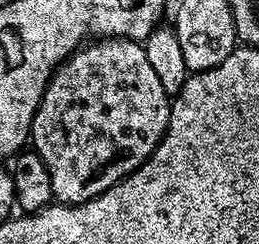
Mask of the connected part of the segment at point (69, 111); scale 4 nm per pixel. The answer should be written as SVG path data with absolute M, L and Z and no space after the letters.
M100 38L91 40L82 48L69 55L62 66L56 68L55 73L47 82L45 92L41 96L41 104L31 121L30 145L45 160L45 168L49 168L49 180L51 181L51 193L56 203L65 206L76 206L82 202L93 200L101 196L113 184L117 184L125 176L132 174L136 168L155 151L157 143L163 139L163 134L167 131L169 124L169 112L171 111L171 98L161 88L161 79L153 72L153 67L149 64L149 56L145 56L145 48L142 42L131 42L127 38Z

